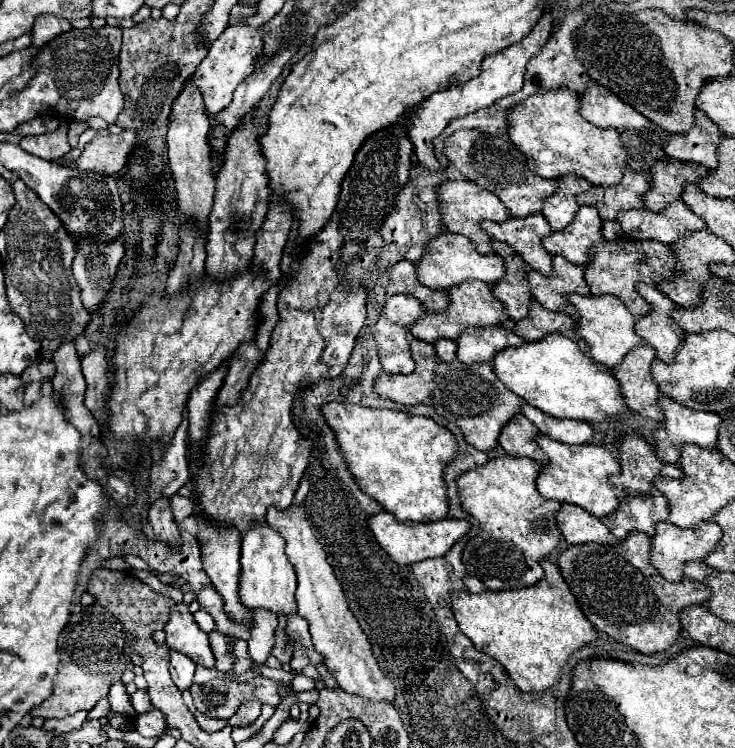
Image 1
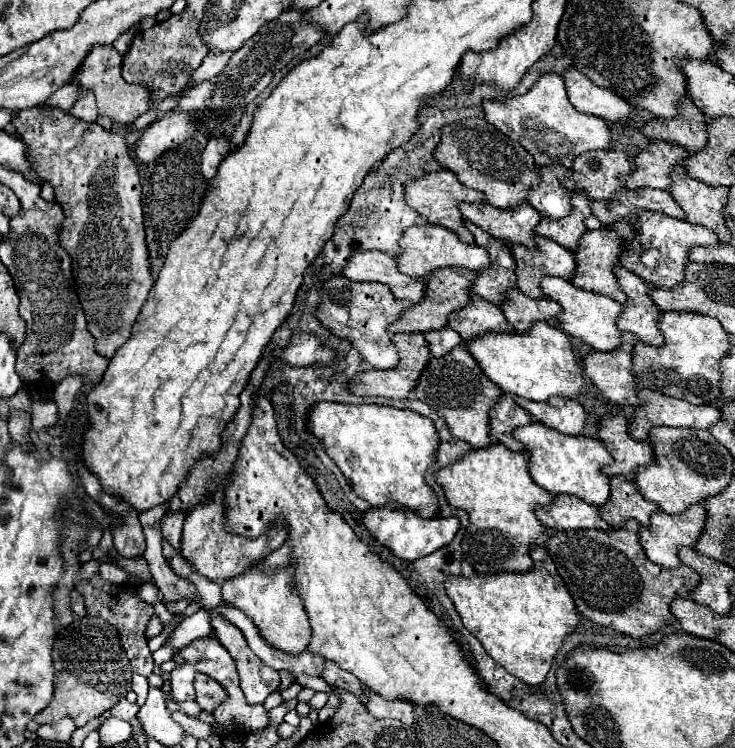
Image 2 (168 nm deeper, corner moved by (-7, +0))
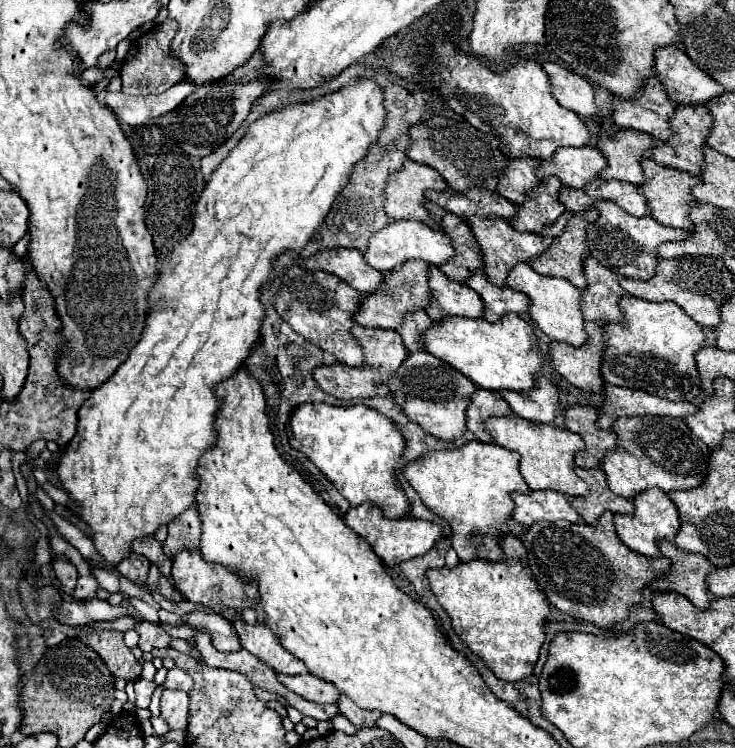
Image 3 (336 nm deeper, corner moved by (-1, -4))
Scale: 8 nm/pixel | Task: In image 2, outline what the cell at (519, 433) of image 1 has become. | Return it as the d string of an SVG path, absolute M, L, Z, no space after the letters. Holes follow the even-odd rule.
M503 393L497 399L497 405L489 411L491 435L511 451L525 451L525 447L517 439L511 437L511 431L515 427L529 425L529 423L531 423L531 417L527 415L527 411L523 411L521 407L515 405L515 401L509 393Z

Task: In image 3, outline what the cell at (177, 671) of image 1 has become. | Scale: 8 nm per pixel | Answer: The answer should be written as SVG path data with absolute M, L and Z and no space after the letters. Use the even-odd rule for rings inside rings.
M165 689L161 695L161 717L167 721L169 729L187 727L189 715L189 695L181 689Z

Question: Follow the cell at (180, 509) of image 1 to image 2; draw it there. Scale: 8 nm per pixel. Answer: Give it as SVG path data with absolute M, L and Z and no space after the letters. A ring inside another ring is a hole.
M179 511L163 517L161 535L175 547L175 551L179 551L179 547L181 547L181 531L183 531L183 515Z

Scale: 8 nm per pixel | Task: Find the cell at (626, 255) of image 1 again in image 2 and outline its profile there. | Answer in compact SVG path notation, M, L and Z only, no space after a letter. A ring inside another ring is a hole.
M601 227L597 231L585 231L583 237L579 239L577 247L575 247L575 263L577 263L577 269L575 269L575 277L571 279L571 283L575 287L581 287L581 289L587 289L587 291L595 291L595 293L601 293L601 295L607 295L611 299L615 299L617 303L625 305L627 297L625 293L619 289L617 285L617 279L613 275L613 267L619 265L617 263L617 257L621 253L621 235L609 227Z

